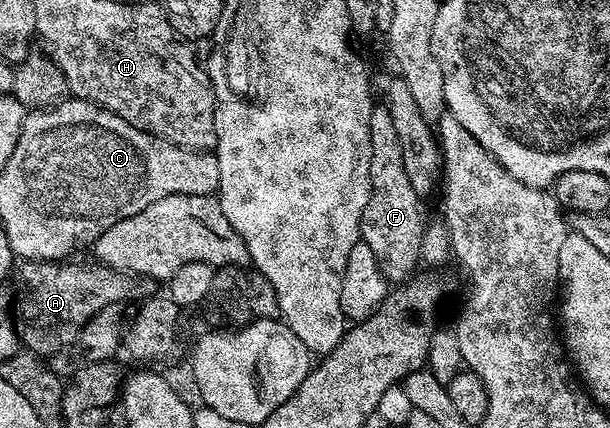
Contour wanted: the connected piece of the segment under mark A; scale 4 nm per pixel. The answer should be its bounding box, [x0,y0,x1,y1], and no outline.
[18,261,157,357]

